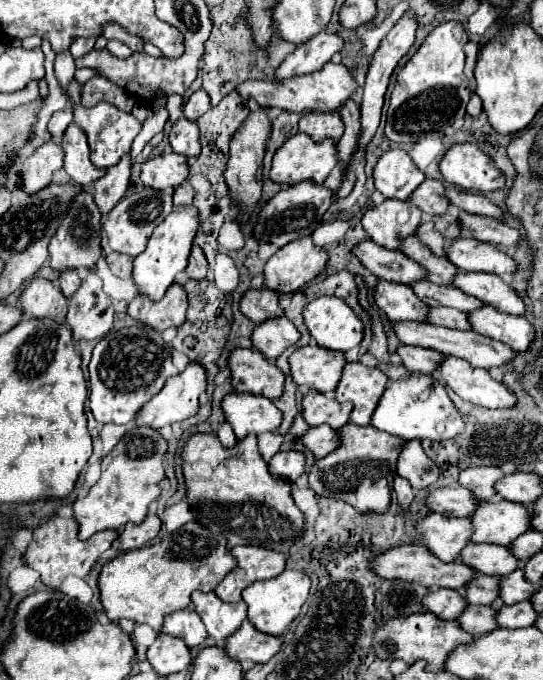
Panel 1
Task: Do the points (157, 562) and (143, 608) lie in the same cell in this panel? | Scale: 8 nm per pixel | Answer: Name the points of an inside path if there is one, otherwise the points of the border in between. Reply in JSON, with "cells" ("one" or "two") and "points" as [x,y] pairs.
{"cells":"one","points":[[167,575]]}

